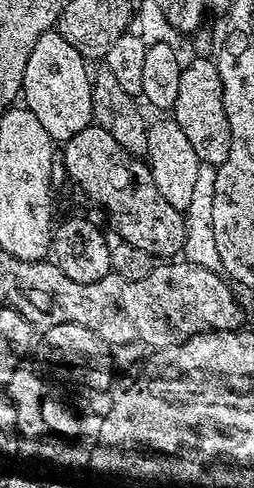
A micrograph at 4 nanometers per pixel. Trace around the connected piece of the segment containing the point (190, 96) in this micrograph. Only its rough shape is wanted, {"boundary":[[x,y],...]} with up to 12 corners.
{"boundary":[[213,57],[183,65],[172,119],[202,164],[228,160],[232,132]]}

